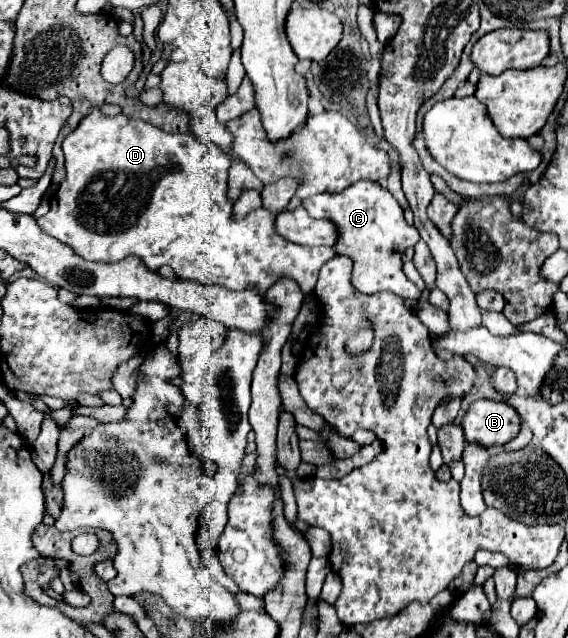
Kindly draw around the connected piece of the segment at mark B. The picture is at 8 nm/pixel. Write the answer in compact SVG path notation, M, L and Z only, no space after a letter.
M474 400L464 414L462 432L468 444L484 448L502 446L520 432L520 420L512 406L494 400Z

